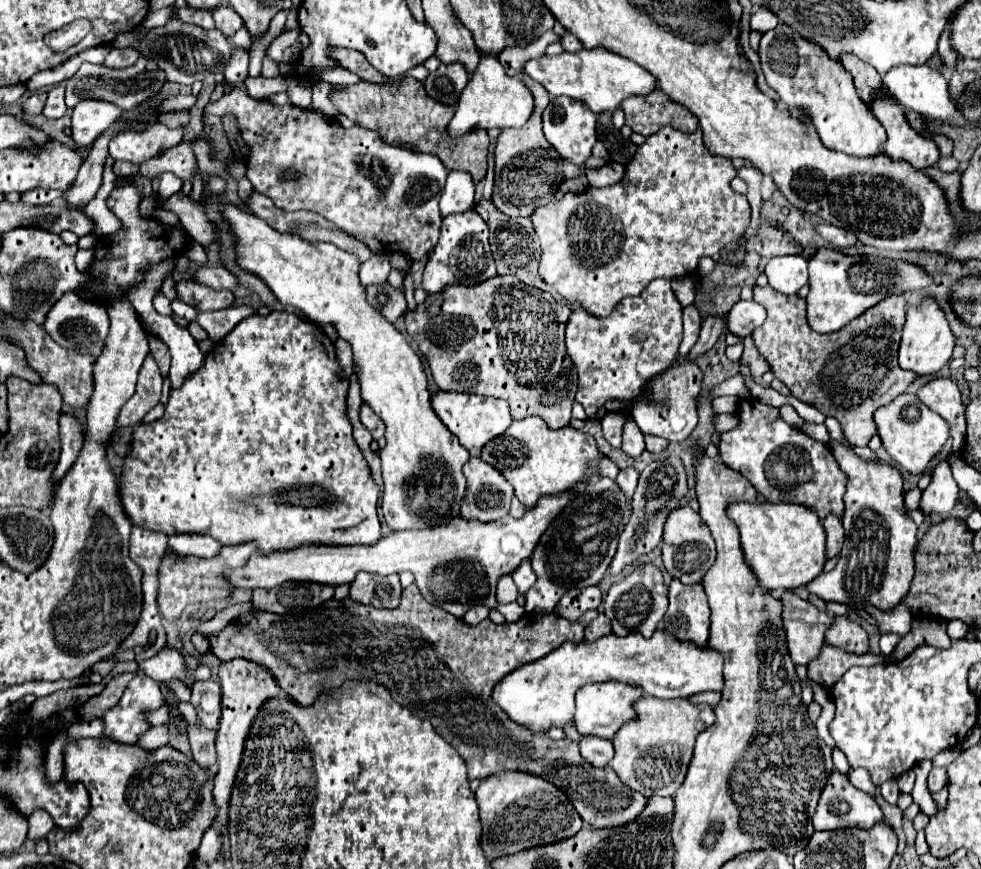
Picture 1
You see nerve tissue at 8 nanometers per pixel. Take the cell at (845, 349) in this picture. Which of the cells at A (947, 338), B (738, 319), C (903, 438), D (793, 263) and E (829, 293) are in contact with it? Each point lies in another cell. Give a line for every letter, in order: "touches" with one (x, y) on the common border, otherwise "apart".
A: touches (899, 346)
B: touches (766, 314)
C: touches (881, 406)
D: touches (780, 291)
E: touches (850, 321)

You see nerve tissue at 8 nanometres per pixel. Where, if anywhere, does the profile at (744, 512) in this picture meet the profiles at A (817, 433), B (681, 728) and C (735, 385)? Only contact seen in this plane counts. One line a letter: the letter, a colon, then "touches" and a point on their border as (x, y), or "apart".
A: apart
B: apart
C: apart

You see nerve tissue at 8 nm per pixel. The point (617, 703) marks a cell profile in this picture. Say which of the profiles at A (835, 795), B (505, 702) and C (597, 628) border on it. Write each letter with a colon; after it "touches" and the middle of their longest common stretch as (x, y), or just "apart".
A: apart
B: touches (603, 682)
C: apart

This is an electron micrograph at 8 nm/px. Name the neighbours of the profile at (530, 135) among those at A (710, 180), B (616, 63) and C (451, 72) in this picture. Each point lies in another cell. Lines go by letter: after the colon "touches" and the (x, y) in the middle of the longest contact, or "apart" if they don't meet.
A: touches (540, 206)
B: touches (538, 82)
C: apart

